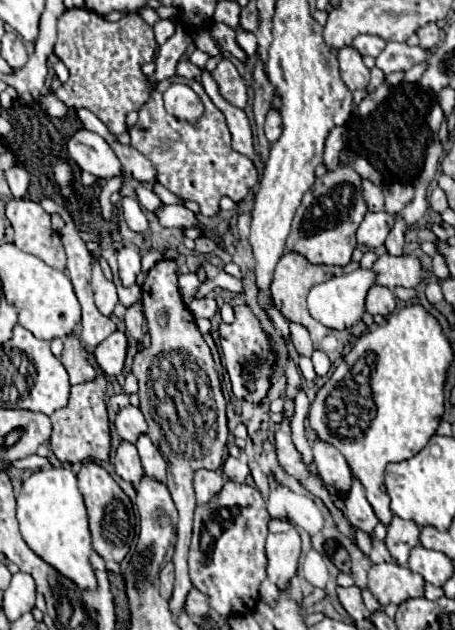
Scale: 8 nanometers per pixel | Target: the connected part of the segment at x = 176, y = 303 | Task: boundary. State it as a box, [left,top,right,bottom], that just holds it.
[132,260,228,614]

